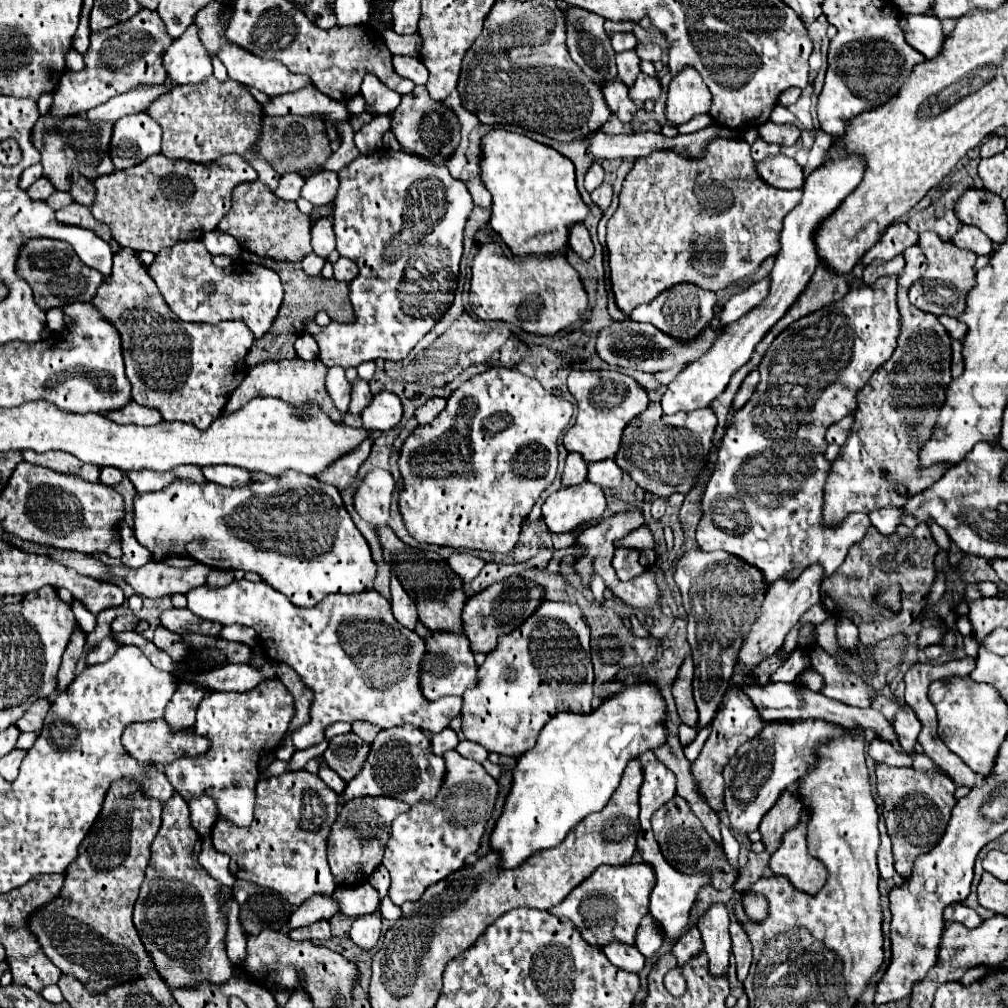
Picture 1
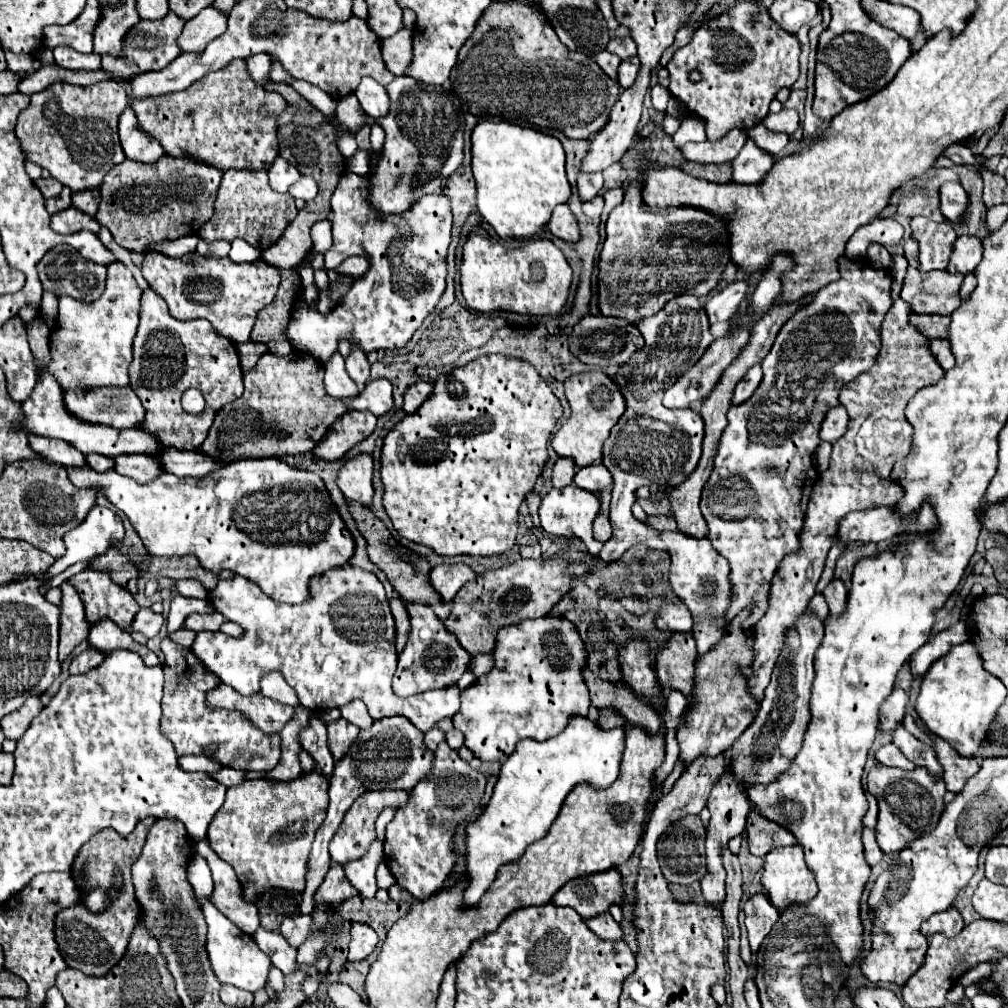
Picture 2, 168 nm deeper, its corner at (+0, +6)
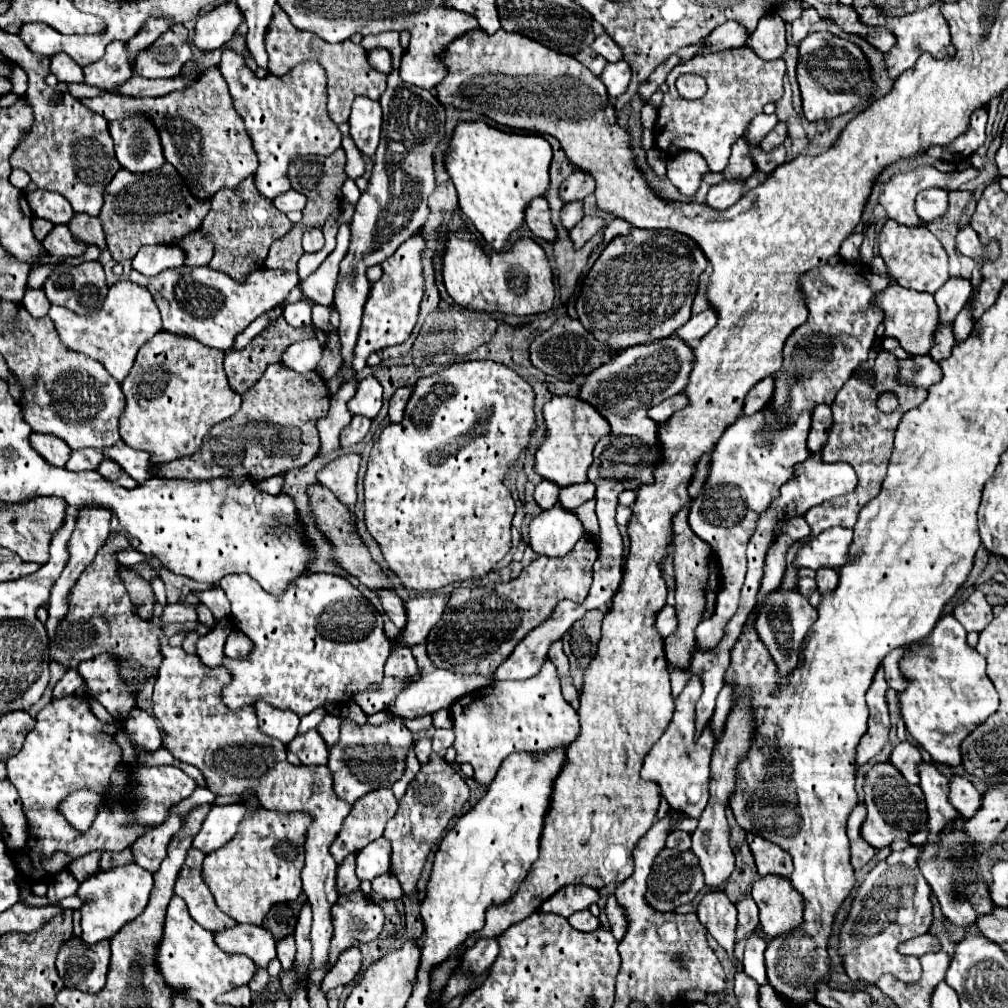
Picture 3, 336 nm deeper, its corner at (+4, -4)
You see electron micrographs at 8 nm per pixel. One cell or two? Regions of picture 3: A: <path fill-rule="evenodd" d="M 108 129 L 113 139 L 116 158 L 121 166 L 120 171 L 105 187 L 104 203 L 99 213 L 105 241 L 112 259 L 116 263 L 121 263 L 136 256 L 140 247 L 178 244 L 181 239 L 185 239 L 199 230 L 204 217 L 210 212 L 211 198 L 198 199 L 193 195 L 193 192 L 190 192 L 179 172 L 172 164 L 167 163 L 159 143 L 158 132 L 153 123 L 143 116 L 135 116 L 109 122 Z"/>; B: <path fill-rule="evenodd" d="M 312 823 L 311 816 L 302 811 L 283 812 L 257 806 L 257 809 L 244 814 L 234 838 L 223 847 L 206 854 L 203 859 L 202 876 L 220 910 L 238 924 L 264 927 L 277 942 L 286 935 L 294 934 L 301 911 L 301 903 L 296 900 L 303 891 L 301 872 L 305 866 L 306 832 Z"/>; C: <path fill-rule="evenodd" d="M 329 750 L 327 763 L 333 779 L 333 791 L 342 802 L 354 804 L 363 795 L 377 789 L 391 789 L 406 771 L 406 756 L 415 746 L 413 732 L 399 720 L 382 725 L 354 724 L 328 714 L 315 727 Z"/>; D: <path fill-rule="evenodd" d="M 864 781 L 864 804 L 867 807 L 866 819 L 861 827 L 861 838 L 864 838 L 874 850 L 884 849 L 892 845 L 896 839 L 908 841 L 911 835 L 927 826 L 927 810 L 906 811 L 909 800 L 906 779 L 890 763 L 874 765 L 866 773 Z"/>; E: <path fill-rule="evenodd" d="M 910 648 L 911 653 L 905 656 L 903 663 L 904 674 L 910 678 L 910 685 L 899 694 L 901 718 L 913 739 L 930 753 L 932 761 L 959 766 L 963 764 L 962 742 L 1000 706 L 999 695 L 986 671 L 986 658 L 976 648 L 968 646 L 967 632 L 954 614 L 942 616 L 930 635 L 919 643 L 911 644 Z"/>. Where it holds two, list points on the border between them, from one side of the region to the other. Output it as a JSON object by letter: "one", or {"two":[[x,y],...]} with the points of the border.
{"A":{"two":[[166,163],[148,172],[132,172],[126,168],[121,168]]},"B":{"two":[[295,900],[278,901],[267,912],[260,923],[261,925]]},"C":{"two":[[341,720],[339,739],[329,750]]},"D":"one","E":"one"}

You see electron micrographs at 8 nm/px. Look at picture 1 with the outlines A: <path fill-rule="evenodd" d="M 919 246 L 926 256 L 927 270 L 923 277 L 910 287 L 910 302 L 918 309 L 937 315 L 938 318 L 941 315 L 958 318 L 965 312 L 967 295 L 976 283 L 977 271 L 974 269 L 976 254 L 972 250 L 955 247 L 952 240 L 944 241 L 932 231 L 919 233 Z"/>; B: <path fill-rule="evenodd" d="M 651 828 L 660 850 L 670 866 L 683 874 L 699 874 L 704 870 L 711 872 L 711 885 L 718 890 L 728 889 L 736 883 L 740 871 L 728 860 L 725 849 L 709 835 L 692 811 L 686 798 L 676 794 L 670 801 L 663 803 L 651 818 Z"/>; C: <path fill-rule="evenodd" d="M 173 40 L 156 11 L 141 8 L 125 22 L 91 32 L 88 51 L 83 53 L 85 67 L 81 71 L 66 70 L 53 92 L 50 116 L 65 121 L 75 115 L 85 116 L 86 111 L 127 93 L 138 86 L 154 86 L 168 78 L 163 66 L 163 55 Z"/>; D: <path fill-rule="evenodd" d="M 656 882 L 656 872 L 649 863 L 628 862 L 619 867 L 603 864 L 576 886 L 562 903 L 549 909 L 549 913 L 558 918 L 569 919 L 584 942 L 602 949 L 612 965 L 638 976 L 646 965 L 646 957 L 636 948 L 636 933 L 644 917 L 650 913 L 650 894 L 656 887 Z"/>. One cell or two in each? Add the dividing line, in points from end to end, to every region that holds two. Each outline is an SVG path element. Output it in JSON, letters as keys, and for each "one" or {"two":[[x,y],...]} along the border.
{"A":"one","B":"one","C":"one","D":{"two":[[635,947],[613,941],[601,948]]}}

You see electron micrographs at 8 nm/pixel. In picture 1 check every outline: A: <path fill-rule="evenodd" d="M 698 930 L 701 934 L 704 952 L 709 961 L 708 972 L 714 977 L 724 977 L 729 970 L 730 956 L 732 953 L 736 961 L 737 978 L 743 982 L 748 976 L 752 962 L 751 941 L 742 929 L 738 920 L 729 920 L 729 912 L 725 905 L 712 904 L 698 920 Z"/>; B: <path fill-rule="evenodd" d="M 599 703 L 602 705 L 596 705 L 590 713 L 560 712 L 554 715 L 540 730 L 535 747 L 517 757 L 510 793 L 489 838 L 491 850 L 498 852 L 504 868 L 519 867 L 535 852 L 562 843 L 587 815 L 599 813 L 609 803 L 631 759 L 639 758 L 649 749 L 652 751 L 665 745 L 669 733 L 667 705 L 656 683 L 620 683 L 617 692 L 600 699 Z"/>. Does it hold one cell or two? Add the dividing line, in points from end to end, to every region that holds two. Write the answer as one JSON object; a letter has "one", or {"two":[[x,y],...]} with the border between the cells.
{"A":{"two":[[730,921],[728,923],[728,932],[731,940],[731,952]]},"B":"one"}

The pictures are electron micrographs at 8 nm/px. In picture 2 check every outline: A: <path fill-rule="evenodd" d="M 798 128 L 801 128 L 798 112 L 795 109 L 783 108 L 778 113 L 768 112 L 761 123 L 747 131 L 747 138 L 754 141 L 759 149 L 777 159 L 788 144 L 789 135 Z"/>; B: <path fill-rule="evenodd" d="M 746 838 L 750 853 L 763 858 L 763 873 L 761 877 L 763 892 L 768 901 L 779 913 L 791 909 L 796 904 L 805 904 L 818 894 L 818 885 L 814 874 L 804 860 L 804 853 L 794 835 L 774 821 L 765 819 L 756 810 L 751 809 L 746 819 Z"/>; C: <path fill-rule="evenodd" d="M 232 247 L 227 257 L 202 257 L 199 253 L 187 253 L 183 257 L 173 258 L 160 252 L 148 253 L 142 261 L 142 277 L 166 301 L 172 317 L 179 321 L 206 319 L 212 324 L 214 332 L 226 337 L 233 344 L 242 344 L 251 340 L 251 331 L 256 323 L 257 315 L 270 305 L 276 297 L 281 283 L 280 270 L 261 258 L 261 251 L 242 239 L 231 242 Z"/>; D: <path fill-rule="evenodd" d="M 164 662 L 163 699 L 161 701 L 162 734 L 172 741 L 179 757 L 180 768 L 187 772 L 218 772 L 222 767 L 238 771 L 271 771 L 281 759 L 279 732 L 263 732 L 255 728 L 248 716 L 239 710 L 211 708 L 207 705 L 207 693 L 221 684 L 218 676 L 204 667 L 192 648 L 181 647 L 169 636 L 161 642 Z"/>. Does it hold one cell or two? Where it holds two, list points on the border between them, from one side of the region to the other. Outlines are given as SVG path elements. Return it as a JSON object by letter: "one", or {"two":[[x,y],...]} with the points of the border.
{"A":{"two":[[761,122],[768,128],[784,132],[788,136]]},"B":{"two":[[796,844],[777,846],[770,850],[763,858]]},"C":{"two":[[227,257],[238,262],[260,258]]},"D":{"two":[[179,758],[182,755],[204,754],[222,766]]}}

